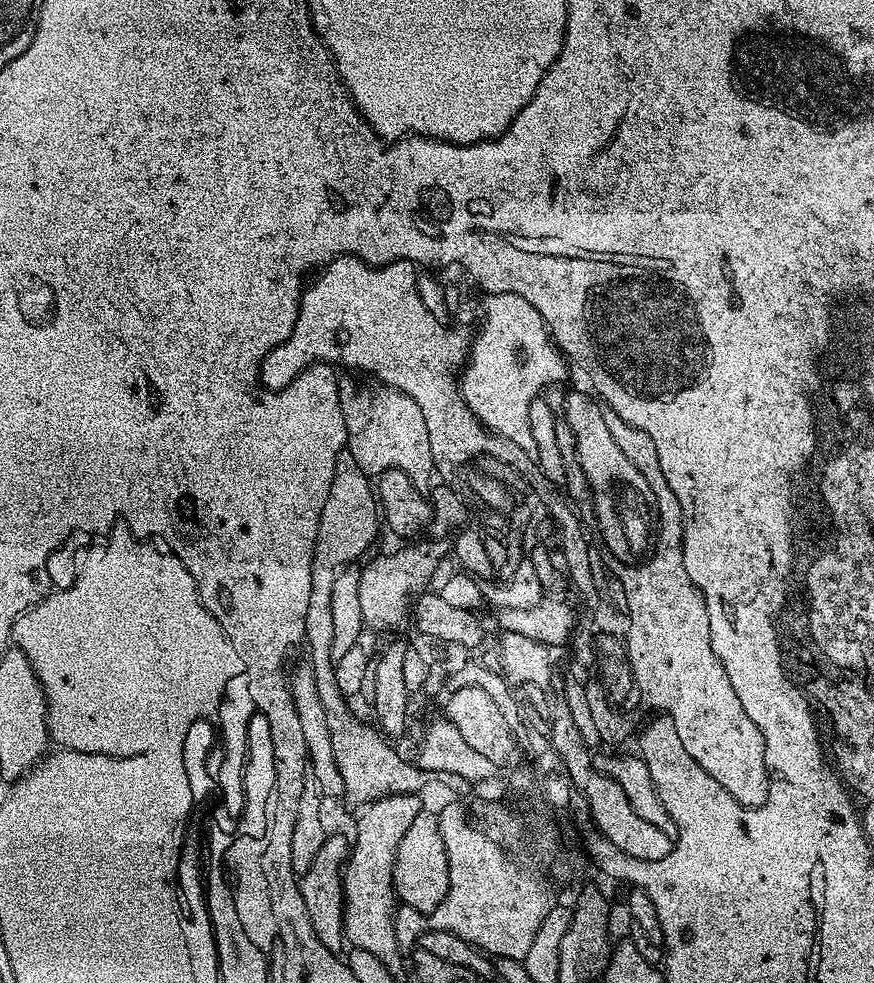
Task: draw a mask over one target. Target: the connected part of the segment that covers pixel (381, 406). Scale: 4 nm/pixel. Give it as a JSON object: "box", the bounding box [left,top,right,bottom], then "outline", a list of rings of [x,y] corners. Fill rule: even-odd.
{"box":[340,375,434,489],"outline":[[[346,375],[340,376],[340,405],[348,435],[346,451],[363,472],[383,474],[391,468],[402,470],[417,488],[427,489],[432,472],[434,476],[434,465],[430,454],[430,434],[426,434],[426,422],[422,410],[418,410],[418,402],[386,384],[355,384]]]}

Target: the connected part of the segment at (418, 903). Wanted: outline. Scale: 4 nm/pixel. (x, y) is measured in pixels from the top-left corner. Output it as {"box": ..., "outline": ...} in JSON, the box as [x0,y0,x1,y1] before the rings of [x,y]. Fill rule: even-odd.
{"box":[393,808,449,916],"outline":[[[421,808],[402,836],[393,866],[394,888],[397,899],[422,916],[427,916],[441,905],[449,893],[449,859],[441,834],[439,813]]]}

